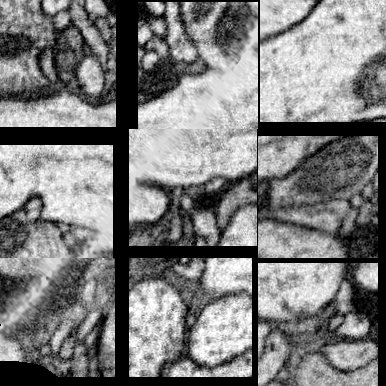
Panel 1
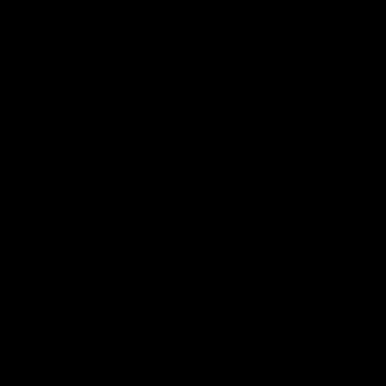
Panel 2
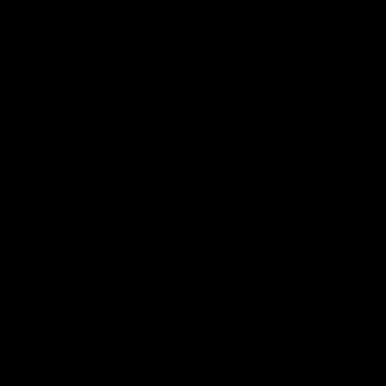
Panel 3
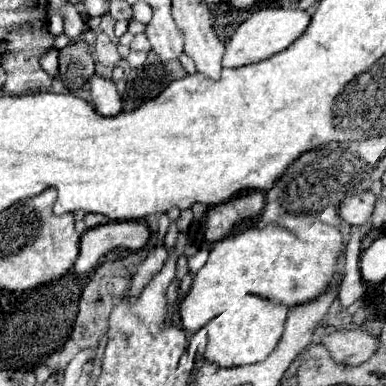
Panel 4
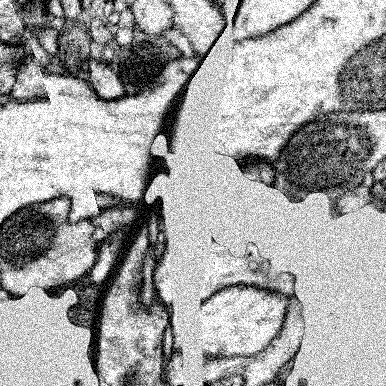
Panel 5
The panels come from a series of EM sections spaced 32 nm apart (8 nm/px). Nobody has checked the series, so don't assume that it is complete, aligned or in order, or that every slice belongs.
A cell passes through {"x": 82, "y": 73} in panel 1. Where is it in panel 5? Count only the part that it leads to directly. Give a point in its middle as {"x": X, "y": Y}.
{"x": 107, "y": 84}

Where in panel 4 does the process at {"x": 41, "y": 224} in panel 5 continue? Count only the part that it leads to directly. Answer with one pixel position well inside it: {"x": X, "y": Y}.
{"x": 29, "y": 246}

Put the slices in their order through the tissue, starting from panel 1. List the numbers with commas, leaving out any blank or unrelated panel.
1, 4, 5

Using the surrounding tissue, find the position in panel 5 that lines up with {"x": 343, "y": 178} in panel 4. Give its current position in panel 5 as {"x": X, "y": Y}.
{"x": 350, "y": 151}

